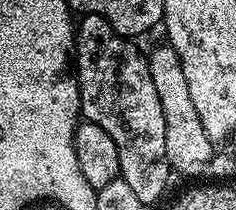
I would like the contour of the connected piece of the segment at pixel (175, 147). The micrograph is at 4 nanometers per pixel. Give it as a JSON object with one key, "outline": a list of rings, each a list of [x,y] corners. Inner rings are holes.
{"outline":[[[169,44],[162,45],[152,54],[148,53],[146,59],[149,74],[153,76],[153,84],[157,88],[157,96],[161,100],[161,112],[165,112],[165,152],[176,175],[184,174],[187,178],[195,178],[206,172],[216,147],[201,124],[201,116],[197,116],[197,108],[193,108],[189,83],[185,80],[185,68],[181,68],[177,52]]]}

